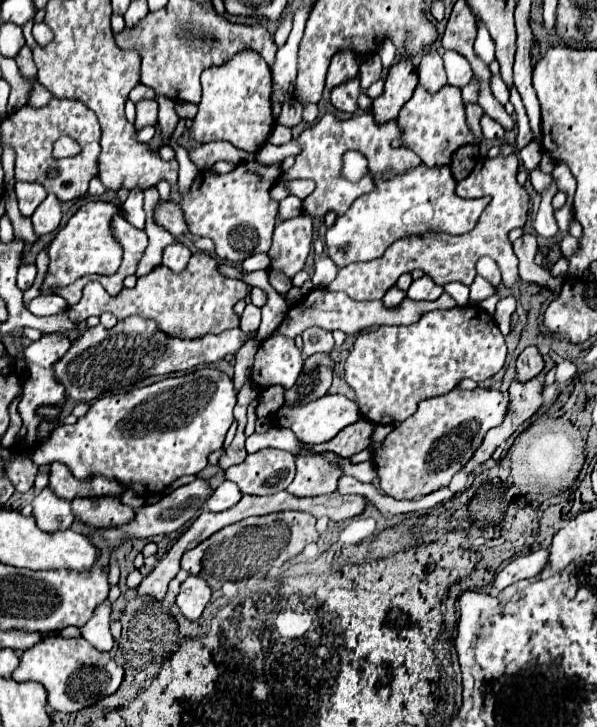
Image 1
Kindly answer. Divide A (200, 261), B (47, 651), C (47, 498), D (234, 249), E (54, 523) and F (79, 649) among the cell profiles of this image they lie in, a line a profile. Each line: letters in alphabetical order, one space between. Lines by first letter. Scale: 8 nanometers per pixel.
A
B F
C E
D

